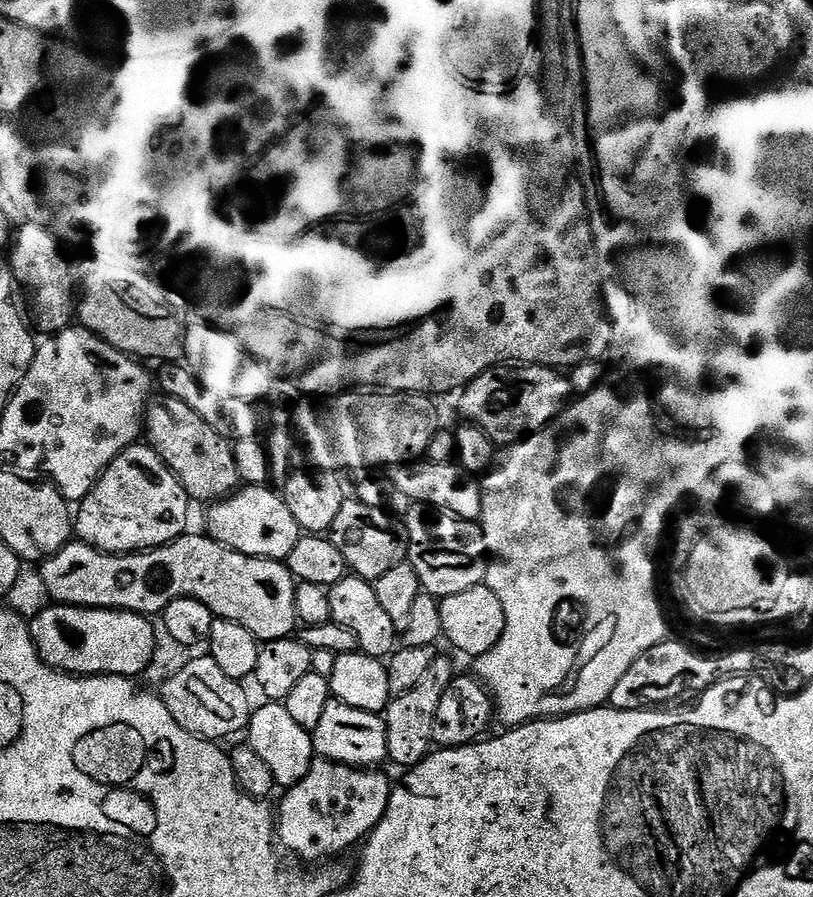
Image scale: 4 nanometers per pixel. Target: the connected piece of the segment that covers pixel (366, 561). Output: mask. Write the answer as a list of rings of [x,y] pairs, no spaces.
[[[355,498],[345,499],[342,510],[338,510],[338,518],[334,518],[334,526],[330,539],[334,546],[346,558],[349,569],[363,580],[376,581],[386,574],[386,570],[394,570],[394,566],[405,563],[408,558],[408,533],[405,525],[400,524],[395,515],[380,508],[366,506]]]

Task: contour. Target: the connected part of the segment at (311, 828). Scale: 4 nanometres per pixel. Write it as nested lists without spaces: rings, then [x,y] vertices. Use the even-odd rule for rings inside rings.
[[[317,758],[313,760],[310,770],[306,774],[306,778],[302,778],[302,782],[298,782],[292,788],[287,789],[283,793],[284,797],[280,800],[280,812],[278,808],[278,819],[275,821],[274,827],[276,829],[276,835],[278,837],[278,844],[281,849],[284,848],[288,852],[293,852],[300,860],[305,860],[305,865],[316,866],[319,860],[328,860],[331,856],[336,856],[339,852],[344,852],[347,848],[352,848],[361,843],[373,830],[378,826],[378,822],[386,814],[386,806],[390,802],[390,794],[394,787],[393,781],[388,781],[386,777],[380,773],[380,770],[373,770],[371,768],[352,768],[349,764],[339,764],[333,760],[326,760],[323,758]]]

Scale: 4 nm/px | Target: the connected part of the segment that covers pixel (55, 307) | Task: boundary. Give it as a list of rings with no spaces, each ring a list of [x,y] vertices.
[[[20,224],[17,229],[10,240],[12,253],[7,253],[6,259],[15,287],[19,291],[21,288],[28,299],[27,315],[30,320],[32,315],[31,323],[37,333],[62,332],[74,320],[74,272],[72,276],[67,258],[60,253],[61,241],[37,224]]]

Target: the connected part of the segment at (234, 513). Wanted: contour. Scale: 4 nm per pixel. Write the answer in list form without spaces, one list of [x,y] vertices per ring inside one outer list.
[[[249,484],[231,496],[215,501],[209,507],[212,509],[208,512],[207,535],[238,554],[263,560],[287,561],[290,550],[298,546],[302,533],[283,495],[279,491],[271,492],[270,489],[268,486]]]

